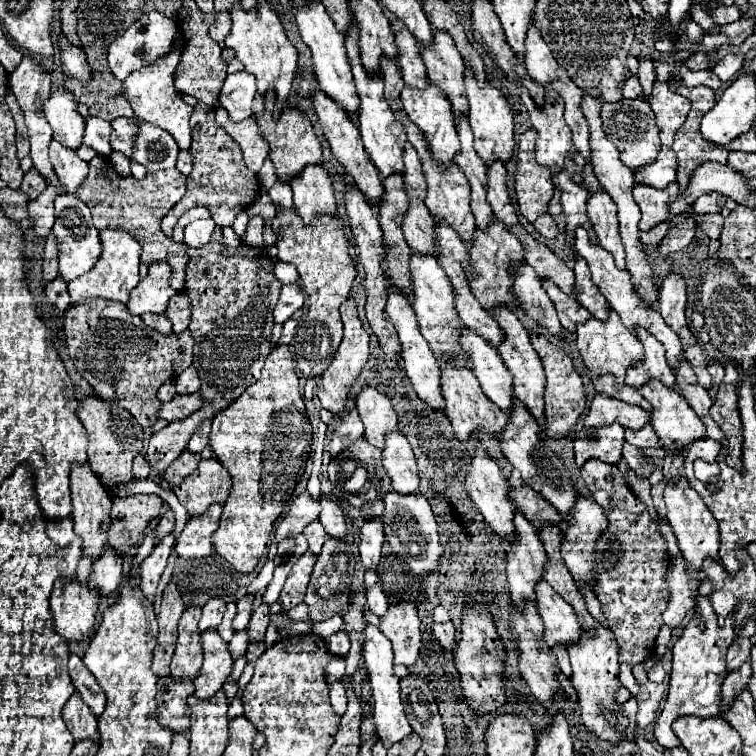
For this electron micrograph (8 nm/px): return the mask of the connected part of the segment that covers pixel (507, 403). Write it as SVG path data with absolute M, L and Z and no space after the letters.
M470 328L462 330L462 348L470 354L470 366L482 386L482 392L502 412L510 414L514 408L516 394L512 390L512 374L504 368L504 362L498 352Z

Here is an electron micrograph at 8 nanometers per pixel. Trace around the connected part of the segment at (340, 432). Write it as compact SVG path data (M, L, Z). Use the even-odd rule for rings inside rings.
M352 406L352 408L344 414L342 422L340 422L340 424L336 426L336 430L334 430L334 438L332 438L332 442L330 442L330 454L336 456L340 450L348 448L352 442L356 442L358 438L362 438L362 434L364 434L362 420L360 420L360 416L358 416L356 406Z

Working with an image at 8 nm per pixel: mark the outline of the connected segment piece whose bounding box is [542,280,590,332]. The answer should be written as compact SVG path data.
M548 280L542 282L544 290L548 292L556 312L558 312L558 318L560 318L560 324L564 330L568 332L574 332L574 328L578 324L584 324L588 318L590 318L590 312L586 308L582 308L572 296L566 296L562 290L558 290L554 284L550 284Z

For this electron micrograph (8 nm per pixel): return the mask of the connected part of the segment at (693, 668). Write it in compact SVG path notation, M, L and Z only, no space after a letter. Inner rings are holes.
M700 596L696 602L694 620L686 626L680 640L672 648L674 658L672 658L670 690L668 690L664 710L658 716L656 726L654 726L654 738L662 748L672 750L678 746L678 738L672 732L672 722L676 718L680 718L680 716L710 718L710 716L718 714L720 704L722 704L722 682L728 674L726 672L726 652L728 652L728 646L732 644L732 640L734 640L734 620L728 618L726 626L720 628L718 620L714 616L712 604L708 602L708 598ZM700 618L706 622L706 630L698 628Z

